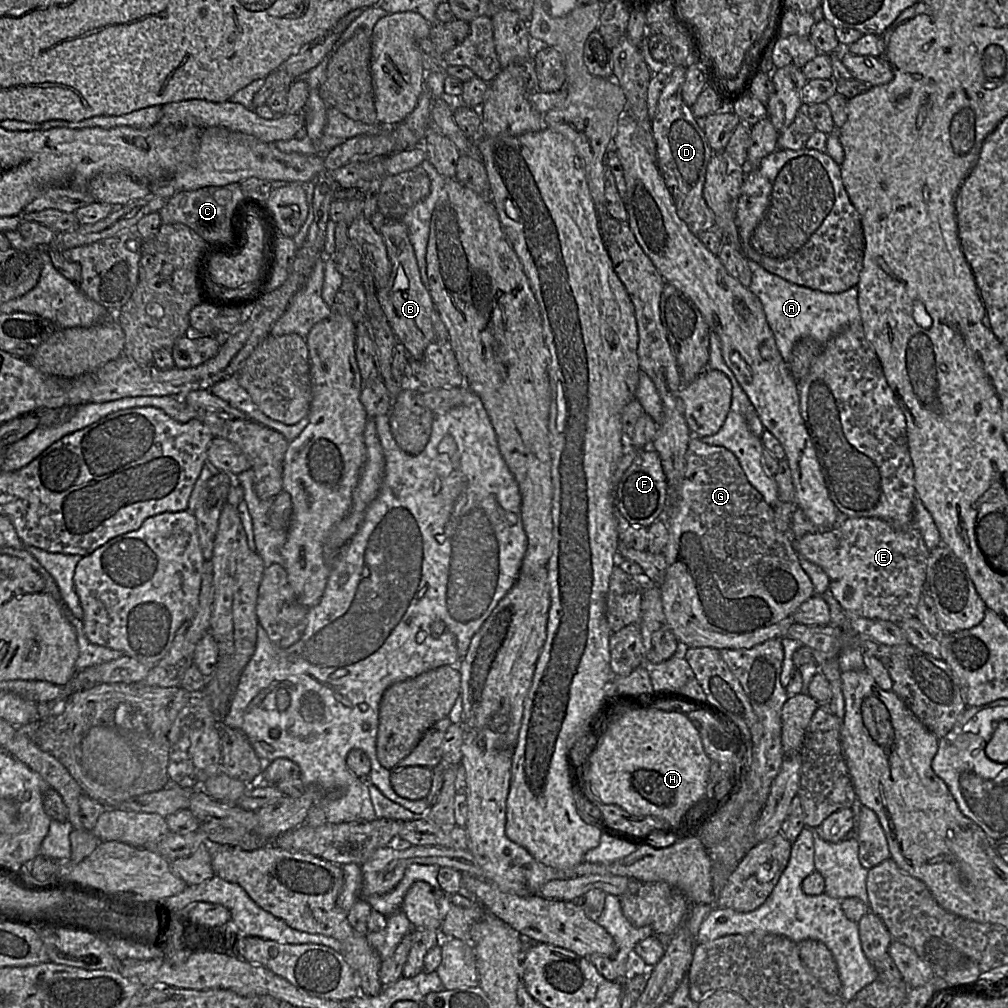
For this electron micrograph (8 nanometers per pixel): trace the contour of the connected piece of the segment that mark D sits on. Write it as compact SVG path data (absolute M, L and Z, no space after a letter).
M671 66L669 68L669 81L663 88L658 99L657 111L655 117L652 119L652 131L656 143L656 164L671 193L676 213L686 223L689 230L694 235L698 235L703 231L715 229L713 212L703 197L707 166L715 152L710 147L704 131L697 125L691 107L682 98L682 86L685 81L685 74L686 66Z

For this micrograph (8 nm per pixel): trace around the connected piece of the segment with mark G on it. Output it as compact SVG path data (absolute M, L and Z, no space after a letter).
M694 434L688 443L685 454L685 471L681 482L679 497L670 513L664 517L668 524L668 541L662 555L667 563L666 575L661 588L661 600L667 624L676 639L678 649L675 656L684 657L687 649L710 647L722 649L748 649L774 638L783 638L793 625L793 615L802 603L815 594L813 584L799 563L799 555L793 548L793 536L790 532L781 532L775 526L773 506L768 504L762 495L749 483L735 455L722 446L709 445Z

